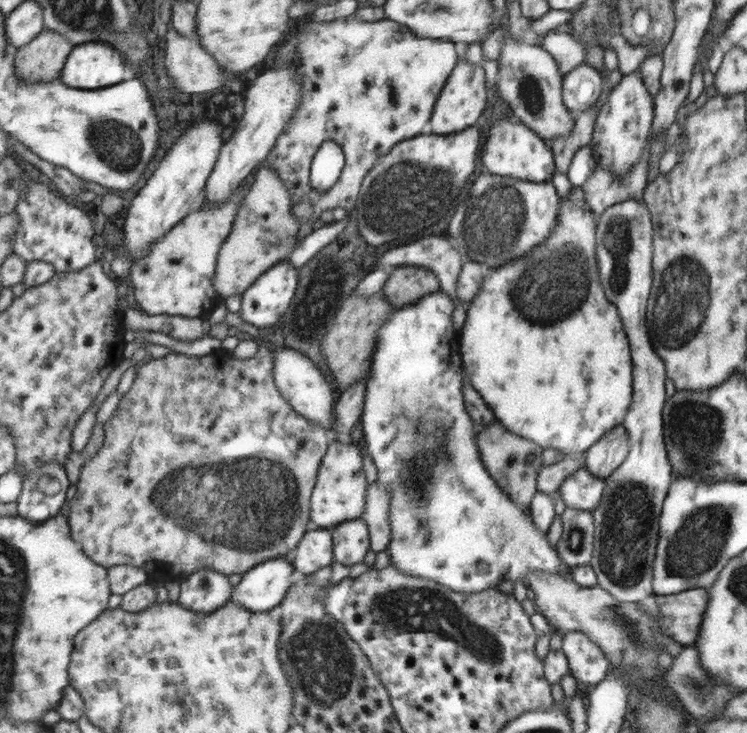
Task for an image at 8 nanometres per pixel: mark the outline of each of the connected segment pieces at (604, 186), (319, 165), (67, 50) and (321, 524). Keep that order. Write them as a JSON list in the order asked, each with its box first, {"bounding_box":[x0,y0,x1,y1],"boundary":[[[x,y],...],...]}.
[{"bounding_box":[579,158,647,215],"boundary":[[[642,158],[625,177],[613,177],[597,163],[591,176],[579,186],[587,196],[589,208],[599,215],[608,207],[629,198],[642,202],[647,188],[647,166],[647,159]]]},{"bounding_box":[311,141,344,193],"boundary":[[[333,141],[324,142],[313,159],[311,185],[325,193],[333,188],[333,183],[337,181],[343,166],[344,156],[339,146]]]},{"bounding_box":[16,30,74,82],"boundary":[[[53,30],[19,49],[16,58],[17,74],[25,82],[53,82],[61,78],[66,61],[74,49],[73,42]]]},{"bounding_box":[312,441,365,529],"boundary":[[[331,441],[322,462],[316,488],[312,494],[312,523],[321,529],[333,529],[343,520],[360,518],[365,496],[365,476],[361,472],[359,450],[347,441]]]}]

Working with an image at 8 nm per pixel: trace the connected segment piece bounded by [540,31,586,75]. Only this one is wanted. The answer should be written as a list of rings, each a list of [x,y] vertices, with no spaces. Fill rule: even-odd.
[[[554,31],[544,34],[540,46],[552,55],[562,75],[573,70],[575,66],[584,64],[586,50],[570,34]]]

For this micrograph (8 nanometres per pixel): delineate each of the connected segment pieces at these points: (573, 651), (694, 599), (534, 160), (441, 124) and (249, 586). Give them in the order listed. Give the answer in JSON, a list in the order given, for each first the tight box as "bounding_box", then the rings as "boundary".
[{"bounding_box":[560,631,610,687],"boundary":[[[567,631],[560,647],[568,661],[568,672],[580,687],[601,682],[610,668],[608,656],[587,637],[582,632]]]},{"bounding_box":[651,589,708,646],"boundary":[[[687,589],[670,595],[651,596],[659,632],[681,646],[691,646],[700,634],[700,624],[708,604],[708,590]]]},{"bounding_box":[480,118,553,183],"boundary":[[[513,118],[495,120],[487,130],[487,140],[483,148],[480,162],[482,169],[487,173],[536,183],[551,178],[553,160],[551,160],[550,148],[545,148],[545,142],[541,137],[519,120]]]},{"bounding_box":[429,60,485,134],"boundary":[[[459,60],[449,73],[449,78],[445,80],[445,92],[439,91],[435,104],[433,104],[433,114],[429,120],[431,132],[433,134],[449,134],[463,130],[471,126],[479,114],[485,108],[485,86],[483,86],[483,68],[473,66],[471,62]]]},{"bounding_box":[231,557,295,612],"boundary":[[[284,557],[263,562],[243,574],[231,599],[250,612],[269,612],[287,596],[293,572],[295,566]]]}]

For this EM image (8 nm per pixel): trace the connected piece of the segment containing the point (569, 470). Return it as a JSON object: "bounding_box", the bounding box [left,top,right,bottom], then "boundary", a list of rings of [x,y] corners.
{"bounding_box":[536,454,585,495],"boundary":[[[583,454],[576,456],[564,456],[555,464],[540,466],[540,470],[536,476],[536,492],[543,492],[551,495],[558,490],[564,481],[572,476],[573,472],[585,466],[585,458]]]}

